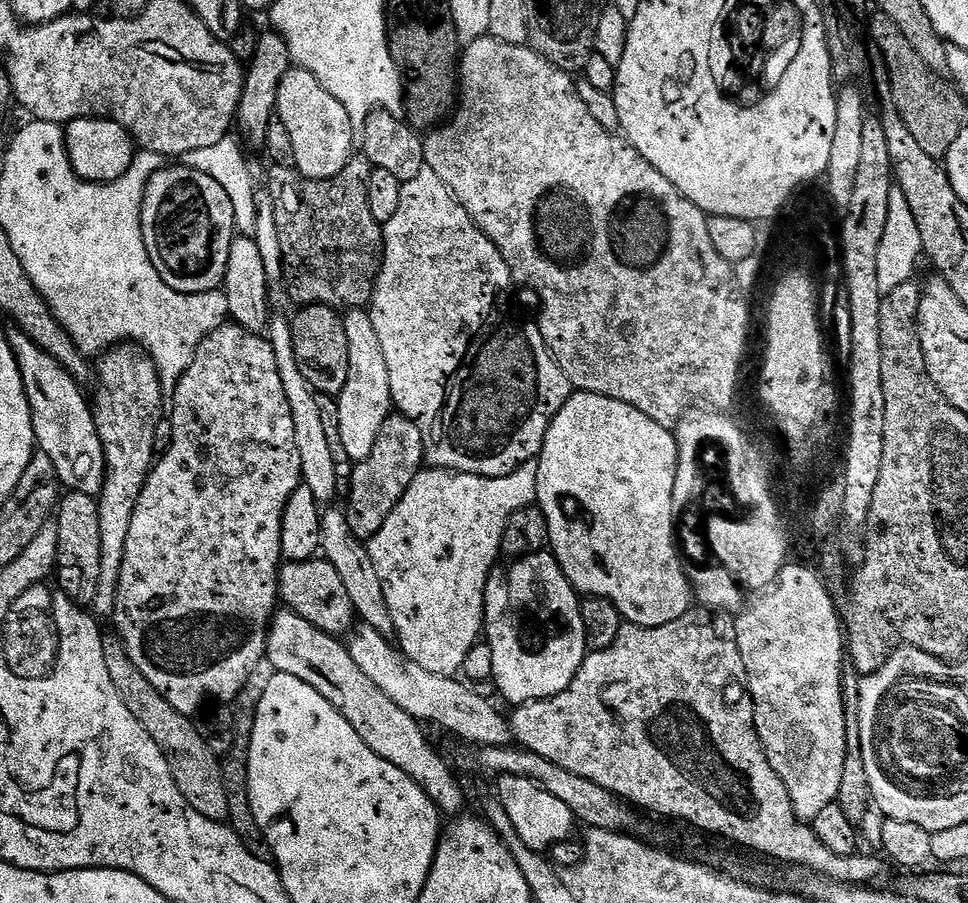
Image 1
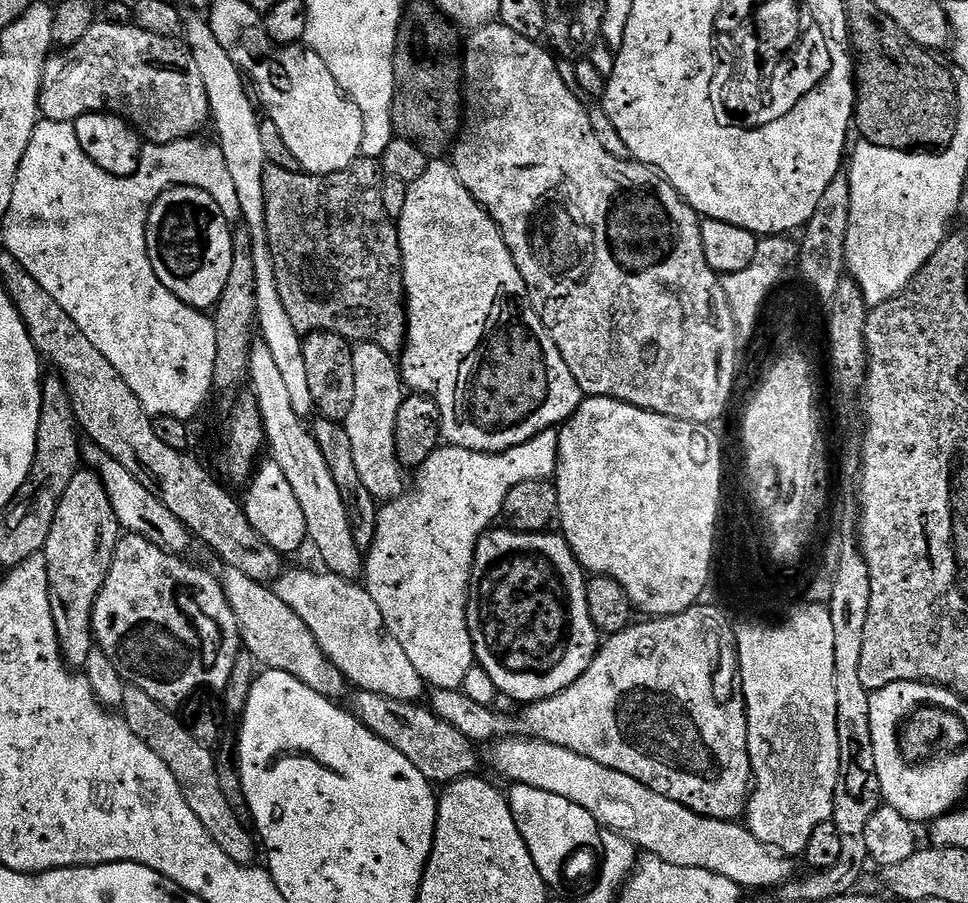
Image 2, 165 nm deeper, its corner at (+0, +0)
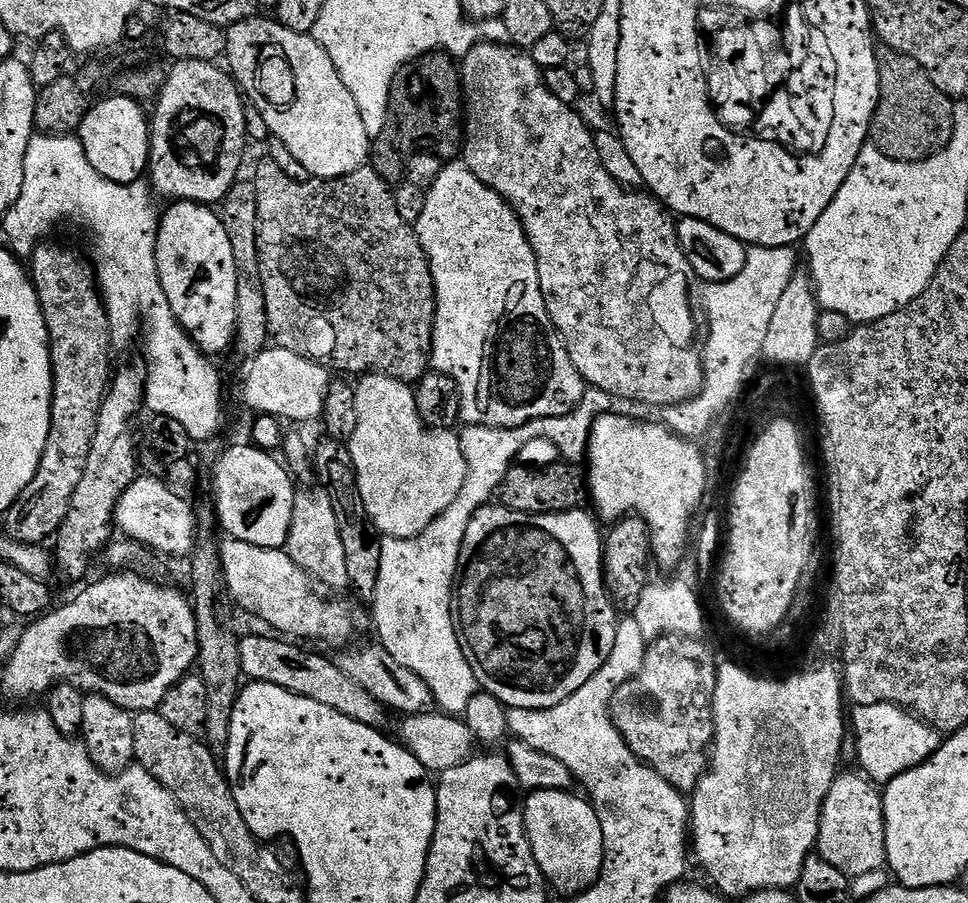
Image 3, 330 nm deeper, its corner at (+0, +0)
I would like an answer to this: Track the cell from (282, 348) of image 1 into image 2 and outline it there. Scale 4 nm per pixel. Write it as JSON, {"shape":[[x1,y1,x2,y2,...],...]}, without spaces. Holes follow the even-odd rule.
{"shape":[[196,10,185,11,182,16,182,40,188,53,194,58,194,63,198,65,198,74,202,74,202,86,206,86,210,124,211,127,216,127,215,139,226,158,226,166,230,169,234,186,238,189,243,227,252,236,256,278,256,321,259,335,266,342,266,346,270,346,270,354,274,354,274,362,278,365,278,371,282,374,284,385,290,394,294,414,303,418,311,417,315,402,310,396,309,379,306,375,303,358,304,341,302,333,296,329,294,322,290,322,290,314,286,314,286,306,282,306,282,296,278,294,278,278,274,274,268,235,264,229,266,226,266,192,262,190,262,178,269,162,266,158,266,150,262,150,261,113,250,95,250,88,246,83,244,73,234,62,234,58,230,58,230,54,222,50,218,38,214,38,214,30,210,30,207,15]]}

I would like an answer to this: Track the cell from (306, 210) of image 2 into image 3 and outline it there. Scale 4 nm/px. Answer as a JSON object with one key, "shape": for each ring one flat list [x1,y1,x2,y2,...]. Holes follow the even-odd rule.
{"shape":[[267,158,256,168,254,183,258,198,258,262,262,290,266,294,266,322,271,343,278,348,285,348,299,356,317,361,329,370,337,368,340,372,355,374,375,374,401,380,403,384,415,385,430,371,432,362,432,335,436,317,436,287,426,254,416,237,413,225,402,222,398,206,394,206,394,188,387,180,380,177,370,166,354,170,345,176,333,180,310,178,306,182,294,182,286,178,274,161]]}

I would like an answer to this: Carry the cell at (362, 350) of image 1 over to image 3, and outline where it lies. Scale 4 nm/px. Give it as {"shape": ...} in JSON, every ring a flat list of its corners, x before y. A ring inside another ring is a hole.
{"shape":[[364,374,355,385,357,426,347,441,352,451,358,490,368,511,368,519,381,537,414,538,434,522,458,498,462,482,466,480,468,463,462,454,459,435,446,428,429,428,418,414,416,393,409,385,389,376]]}

